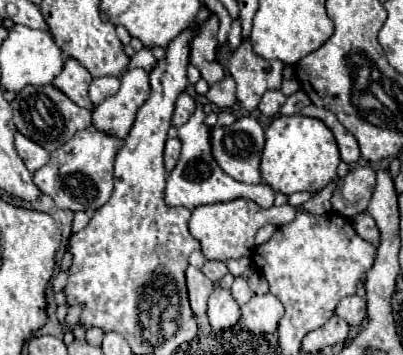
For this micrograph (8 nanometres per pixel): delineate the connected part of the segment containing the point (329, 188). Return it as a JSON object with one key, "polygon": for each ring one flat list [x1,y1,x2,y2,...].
{"polygon":[[333,180,331,184,327,184,321,192,317,192,301,208,305,208,311,214,327,214,327,212,331,212,331,192,335,190,335,184,337,184,337,180]]}

